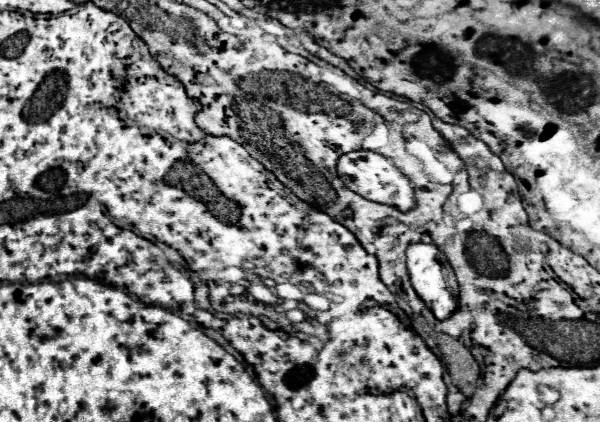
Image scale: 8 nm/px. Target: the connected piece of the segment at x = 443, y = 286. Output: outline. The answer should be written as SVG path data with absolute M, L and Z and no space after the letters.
M410 244L406 250L406 266L408 266L414 290L426 302L426 306L434 312L434 316L436 318L450 316L458 304L458 284L446 256L434 244Z

